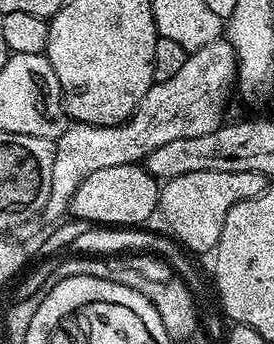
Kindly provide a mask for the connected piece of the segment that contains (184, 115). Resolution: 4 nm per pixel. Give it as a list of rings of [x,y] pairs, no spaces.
[[[219,39],[191,52],[184,67],[172,79],[155,81],[134,108],[129,121],[121,125],[67,124],[64,135],[54,141],[52,187],[45,216],[65,218],[76,187],[95,171],[145,162],[156,147],[164,147],[172,139],[192,139],[219,129],[224,123],[225,97],[235,88],[237,75],[238,53],[229,41]]]

